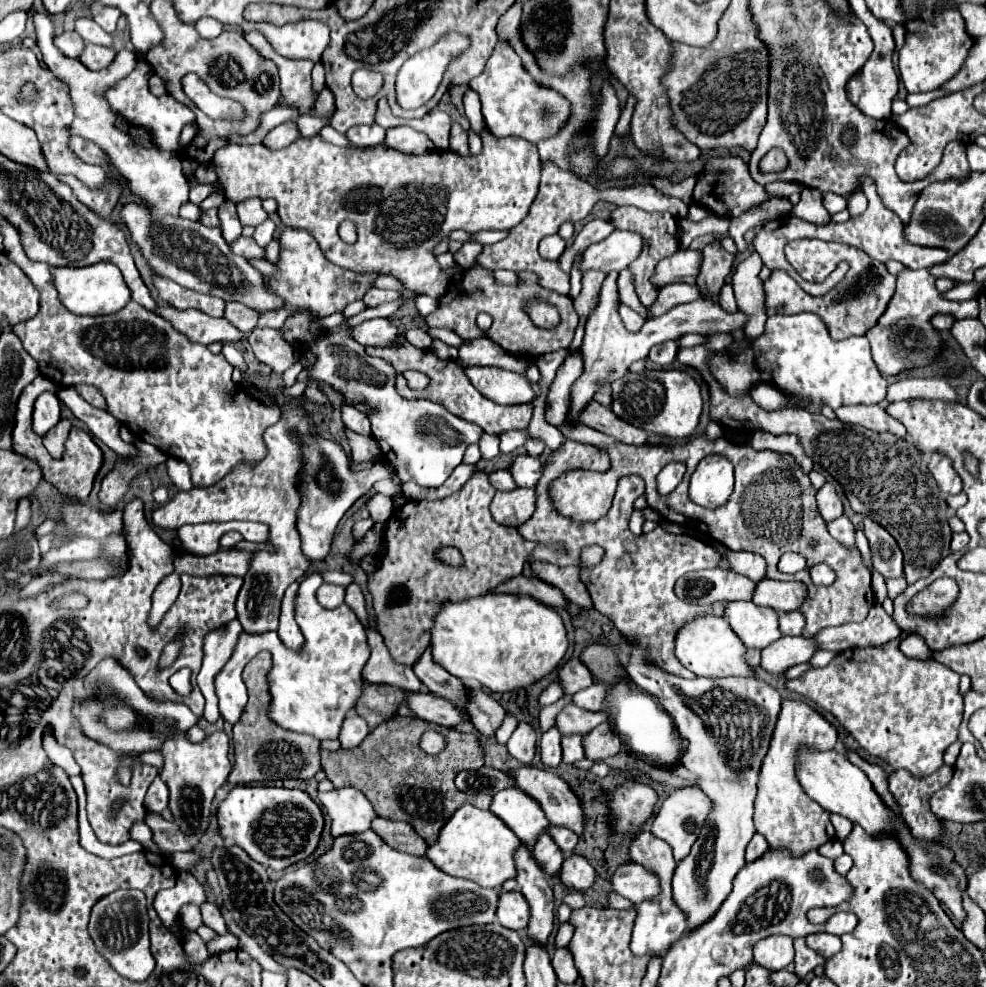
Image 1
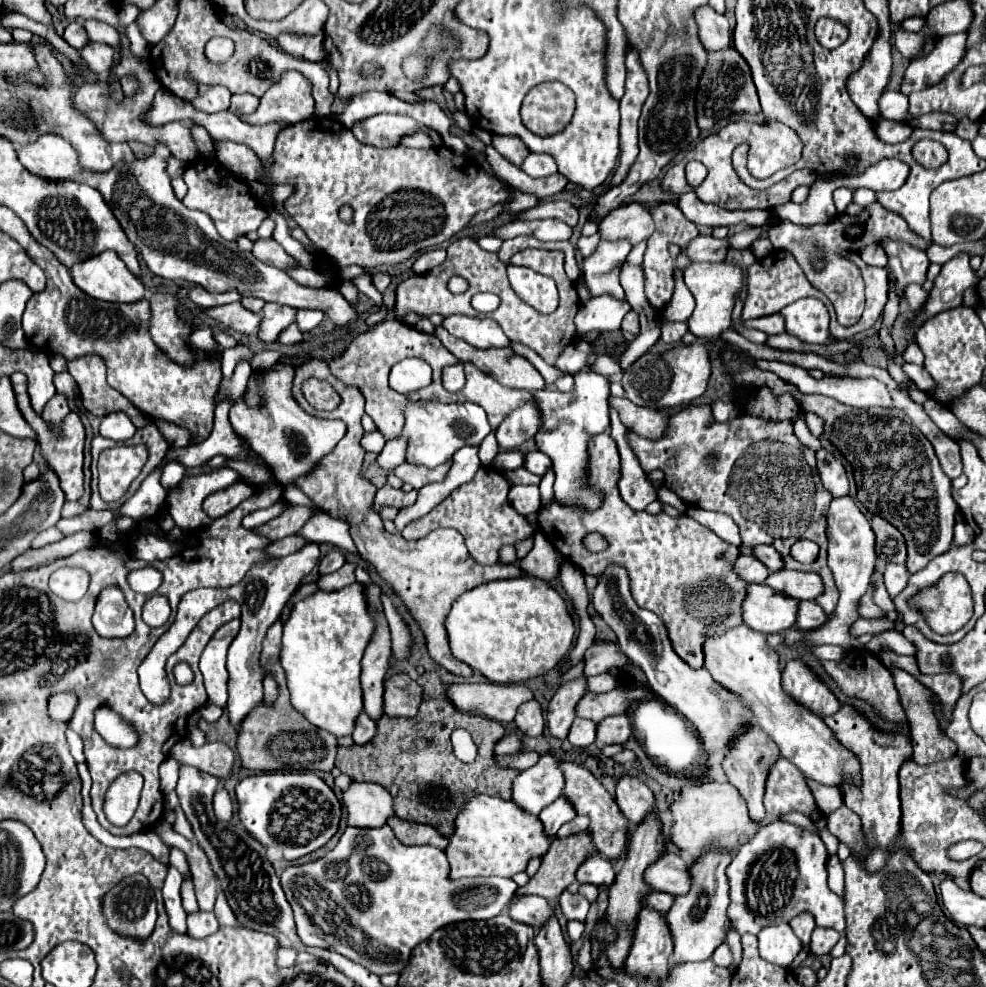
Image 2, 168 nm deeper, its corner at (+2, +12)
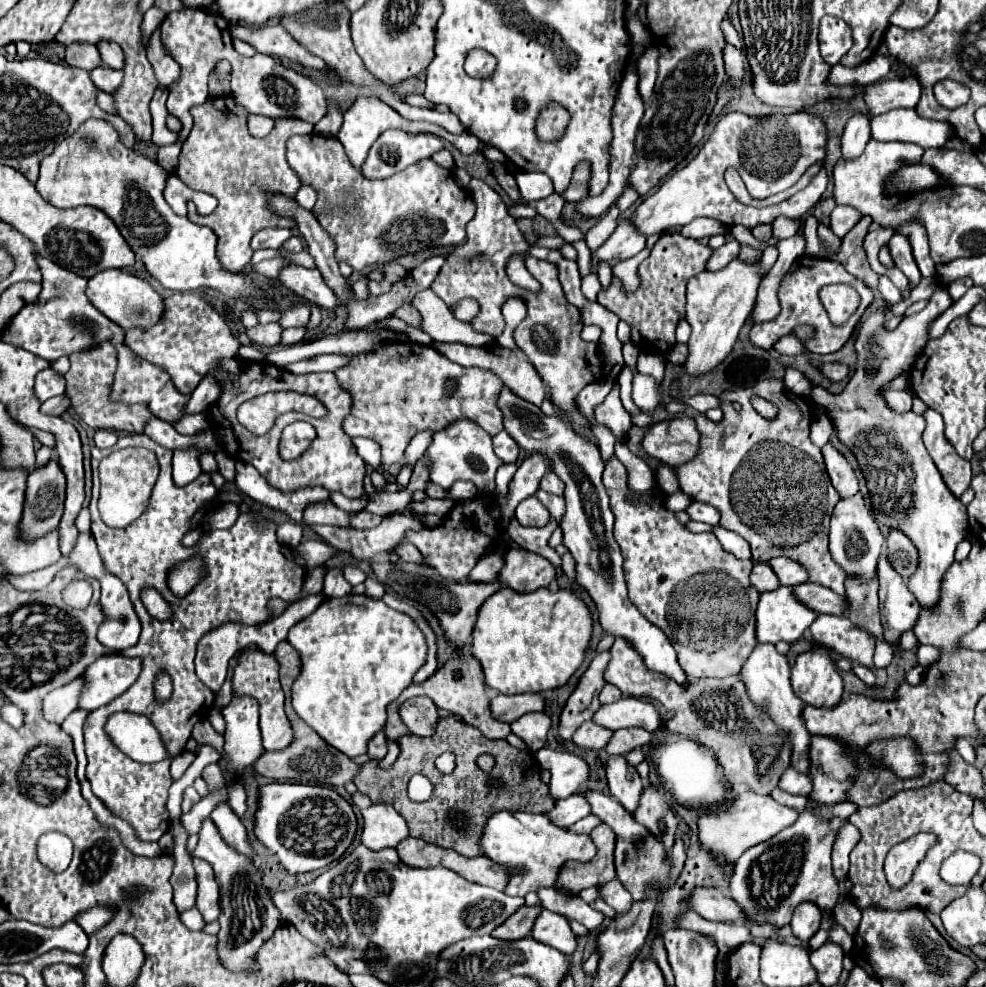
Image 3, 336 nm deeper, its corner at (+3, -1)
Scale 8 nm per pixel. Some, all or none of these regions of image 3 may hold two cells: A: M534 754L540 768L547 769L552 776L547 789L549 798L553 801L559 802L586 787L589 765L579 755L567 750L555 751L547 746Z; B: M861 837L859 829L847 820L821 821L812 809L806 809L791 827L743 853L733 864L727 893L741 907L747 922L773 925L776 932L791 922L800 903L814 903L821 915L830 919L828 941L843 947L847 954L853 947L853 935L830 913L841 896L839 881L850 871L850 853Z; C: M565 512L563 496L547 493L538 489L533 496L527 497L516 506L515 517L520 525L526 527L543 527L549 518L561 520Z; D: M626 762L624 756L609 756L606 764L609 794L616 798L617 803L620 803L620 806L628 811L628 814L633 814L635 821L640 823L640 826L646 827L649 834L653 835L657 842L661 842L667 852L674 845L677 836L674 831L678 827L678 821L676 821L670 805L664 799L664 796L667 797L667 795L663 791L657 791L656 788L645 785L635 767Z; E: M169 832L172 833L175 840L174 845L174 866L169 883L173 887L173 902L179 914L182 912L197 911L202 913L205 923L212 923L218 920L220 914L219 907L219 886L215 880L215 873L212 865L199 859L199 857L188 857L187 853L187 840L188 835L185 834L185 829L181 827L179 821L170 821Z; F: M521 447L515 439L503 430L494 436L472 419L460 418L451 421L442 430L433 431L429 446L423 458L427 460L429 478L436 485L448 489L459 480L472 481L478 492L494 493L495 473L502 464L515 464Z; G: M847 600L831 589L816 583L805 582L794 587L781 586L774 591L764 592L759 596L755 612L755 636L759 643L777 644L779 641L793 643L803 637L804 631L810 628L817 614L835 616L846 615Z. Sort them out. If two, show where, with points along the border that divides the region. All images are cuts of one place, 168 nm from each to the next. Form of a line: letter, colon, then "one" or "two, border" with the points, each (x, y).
A: one
B: two, border (847, 822), (836, 831), (829, 854), (831, 873), (838, 881)
C: two, border (533, 495), (543, 506), (551, 517)
D: two, border (646, 785), (641, 791), (638, 805), (633, 814)
E: two, border (193, 857), (192, 866), (196, 882), (195, 908)
F: two, border (491, 436), (492, 450), (503, 463)
G: two, border (791, 588), (791, 593), (795, 598), (817, 613)

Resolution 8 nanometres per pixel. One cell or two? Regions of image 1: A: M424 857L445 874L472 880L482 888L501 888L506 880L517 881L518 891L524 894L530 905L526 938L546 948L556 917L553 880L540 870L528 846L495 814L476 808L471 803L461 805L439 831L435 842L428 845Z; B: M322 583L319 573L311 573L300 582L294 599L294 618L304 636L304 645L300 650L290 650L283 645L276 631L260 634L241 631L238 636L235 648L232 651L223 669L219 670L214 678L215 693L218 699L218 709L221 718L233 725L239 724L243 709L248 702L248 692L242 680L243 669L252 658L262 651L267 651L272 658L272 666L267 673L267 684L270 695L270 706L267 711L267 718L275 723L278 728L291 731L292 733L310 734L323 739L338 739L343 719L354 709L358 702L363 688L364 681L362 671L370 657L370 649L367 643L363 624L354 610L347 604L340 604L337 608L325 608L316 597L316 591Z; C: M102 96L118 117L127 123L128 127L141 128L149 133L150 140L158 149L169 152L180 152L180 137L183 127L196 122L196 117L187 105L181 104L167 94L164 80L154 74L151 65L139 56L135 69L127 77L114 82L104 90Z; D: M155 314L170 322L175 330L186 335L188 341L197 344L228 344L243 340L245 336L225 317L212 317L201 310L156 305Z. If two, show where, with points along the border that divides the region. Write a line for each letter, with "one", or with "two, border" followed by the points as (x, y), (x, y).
A: two, border (520, 841), (513, 853), (514, 879)
B: one
C: two, border (153, 73), (147, 80), (149, 90), (158, 96), (166, 95)
D: one

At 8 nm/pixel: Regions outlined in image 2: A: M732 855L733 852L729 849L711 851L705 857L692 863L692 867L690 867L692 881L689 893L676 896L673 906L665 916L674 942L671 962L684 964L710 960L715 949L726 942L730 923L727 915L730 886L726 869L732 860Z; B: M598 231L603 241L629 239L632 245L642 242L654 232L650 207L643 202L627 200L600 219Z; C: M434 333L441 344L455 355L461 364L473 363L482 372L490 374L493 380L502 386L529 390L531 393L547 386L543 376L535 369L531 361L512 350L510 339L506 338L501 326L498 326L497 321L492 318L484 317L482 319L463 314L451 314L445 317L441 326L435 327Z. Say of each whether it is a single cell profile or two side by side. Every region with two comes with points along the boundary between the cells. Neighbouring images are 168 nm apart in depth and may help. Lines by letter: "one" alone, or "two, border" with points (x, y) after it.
A: one
B: one
C: two, border (442, 325), (453, 336), (461, 337), (477, 347), (510, 348)

